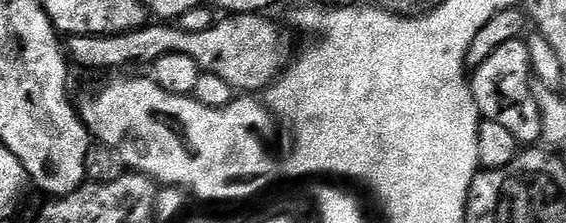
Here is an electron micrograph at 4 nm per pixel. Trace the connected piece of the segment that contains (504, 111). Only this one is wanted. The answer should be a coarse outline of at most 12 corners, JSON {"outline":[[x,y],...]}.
{"outline":[[505,41],[469,82],[483,119],[542,140],[529,49]]}

